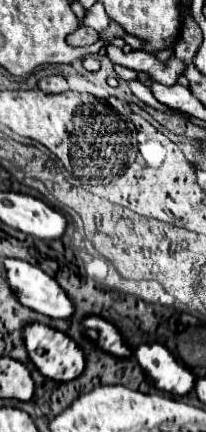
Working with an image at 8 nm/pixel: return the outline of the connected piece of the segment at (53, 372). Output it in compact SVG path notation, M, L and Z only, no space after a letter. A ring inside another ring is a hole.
M27 324L23 326L23 334L29 358L45 378L69 382L83 374L83 350L63 332L43 324Z

